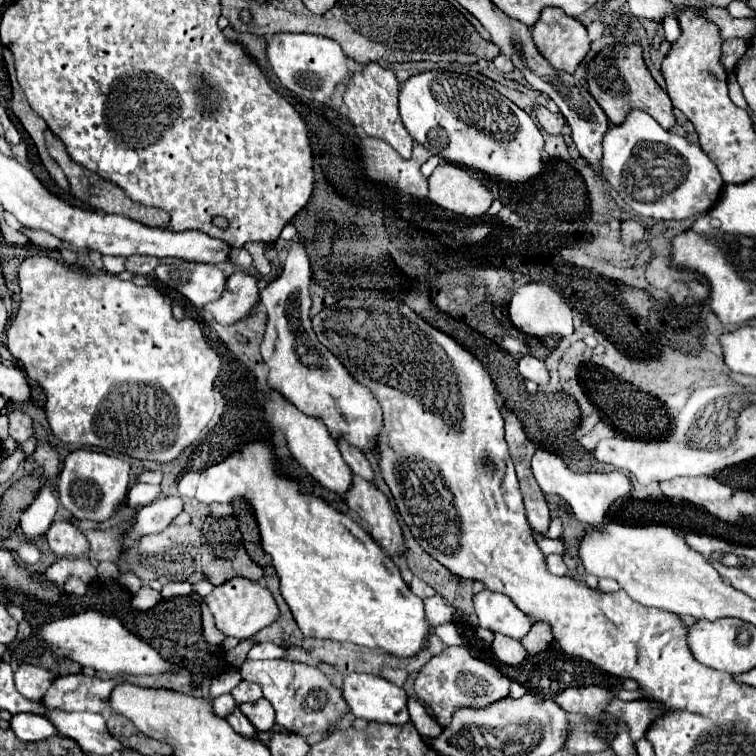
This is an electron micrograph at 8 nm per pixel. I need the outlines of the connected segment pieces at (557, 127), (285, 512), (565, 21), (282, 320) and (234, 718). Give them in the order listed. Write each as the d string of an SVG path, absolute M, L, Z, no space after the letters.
M534 106L532 112L530 112L530 116L532 116L534 122L536 122L542 130L546 130L548 134L560 134L560 130L562 130L562 114L550 112L550 110L544 108L544 106Z
M264 442L244 446L240 452L234 452L224 462L200 474L196 500L204 504L222 504L230 502L230 498L244 496L250 502L260 524L262 548L272 556L272 564L280 576L280 592L306 638L328 638L366 648L382 648L386 654L396 658L412 658L422 652L428 646L430 636L424 602L410 592L408 584L404 584L398 566L354 520L330 508L322 498L302 494L296 482L278 476L272 458L272 446Z
M544 8L542 10L538 22L532 26L532 38L534 38L534 44L540 50L540 54L556 70L564 70L564 72L570 72L570 74L574 74L576 66L584 60L584 56L590 50L590 38L588 38L584 24L578 22L576 18L568 16L560 8Z
M294 240L282 274L260 290L260 302L264 304L268 314L266 332L260 346L262 358L270 368L268 384L284 394L304 414L322 418L334 438L346 436L346 440L356 448L372 448L376 454L380 406L376 404L376 398L372 398L368 388L356 384L356 380L352 380L352 376L336 360L336 356L332 356L332 352L328 352L328 348L318 342L310 322L310 276L312 272L304 244Z
M236 708L228 718L228 724L240 734L240 736L248 736L248 738L256 738L256 728L252 728L252 724L248 722L248 718Z

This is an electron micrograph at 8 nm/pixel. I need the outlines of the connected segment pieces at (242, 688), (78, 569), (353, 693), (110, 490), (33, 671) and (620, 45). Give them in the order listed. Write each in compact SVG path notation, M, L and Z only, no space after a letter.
M242 680L234 690L232 696L236 700L236 704L244 704L244 702L256 702L262 696L262 688L254 682L246 682Z
M58 558L46 570L46 578L52 584L58 584L58 586L64 586L68 576L78 576L82 580L94 580L96 578L96 568L84 558Z
M352 672L344 678L342 692L352 714L358 718L388 724L404 724L410 720L404 688L380 676Z
M84 448L74 450L66 456L60 472L58 480L60 504L66 510L70 510L70 514L76 516L78 520L86 518L94 522L104 522L114 514L116 504L126 496L128 480L130 480L130 464L126 460Z
M22 664L14 670L14 678L16 678L16 688L24 698L42 700L44 692L50 688L54 680L54 674L42 666Z
M614 40L606 48L598 50L592 60L586 64L586 74L588 74L588 86L600 88L600 106L614 124L622 124L624 118L628 116L630 110L638 108L648 112L662 128L670 130L674 126L674 114L672 114L672 102L662 90L652 74L648 72L644 60L642 60L642 46L640 42L624 42L624 40Z

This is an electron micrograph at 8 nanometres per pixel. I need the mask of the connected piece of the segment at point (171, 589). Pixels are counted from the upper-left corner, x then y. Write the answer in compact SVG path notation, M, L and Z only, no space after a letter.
M172 582L172 584L166 584L166 586L162 588L162 596L164 596L164 598L186 596L186 594L190 594L190 592L192 592L192 588L190 588L188 582Z

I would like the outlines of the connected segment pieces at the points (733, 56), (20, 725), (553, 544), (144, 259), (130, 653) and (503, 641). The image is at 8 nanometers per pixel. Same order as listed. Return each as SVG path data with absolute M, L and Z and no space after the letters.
M732 38L732 40L726 40L722 44L722 64L726 70L734 70L736 62L746 54L750 46L750 40L744 40L744 38Z
M24 712L12 716L10 728L22 742L36 742L36 740L56 734L54 726L46 718L36 716L36 714L24 714Z
M540 540L540 548L542 548L544 556L562 554L564 552L564 544L560 540Z
M130 256L126 262L126 270L132 274L140 274L140 276L148 276L160 262L160 258L150 258L150 256Z
M88 610L82 614L74 614L44 624L38 630L38 636L48 644L52 644L52 650L58 656L66 656L82 666L90 666L96 672L106 672L110 676L118 674L164 676L164 674L176 674L180 670L178 664L164 660L150 644L142 642L138 636L128 632L116 616L104 616L96 610Z
M504 634L494 636L492 650L500 662L510 664L510 666L518 666L526 658L526 650L520 646L520 642L510 636L504 636Z

